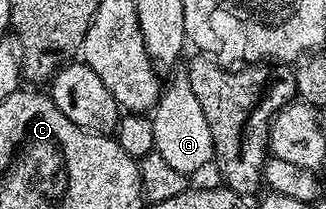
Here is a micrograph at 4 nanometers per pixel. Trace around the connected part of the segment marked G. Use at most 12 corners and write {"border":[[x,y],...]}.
{"border":[[174,66],[151,115],[154,149],[190,176],[213,161],[188,66]]}

